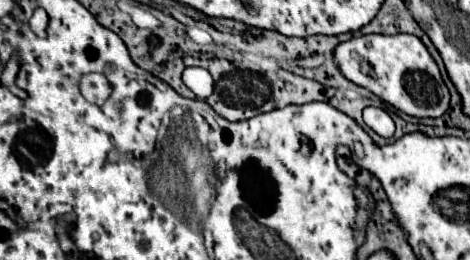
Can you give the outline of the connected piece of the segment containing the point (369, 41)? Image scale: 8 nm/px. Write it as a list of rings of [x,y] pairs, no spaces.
[[[368,34],[336,46],[334,60],[342,74],[358,86],[368,88],[384,102],[416,118],[440,118],[450,106],[450,92],[440,68],[420,38],[412,34]]]

